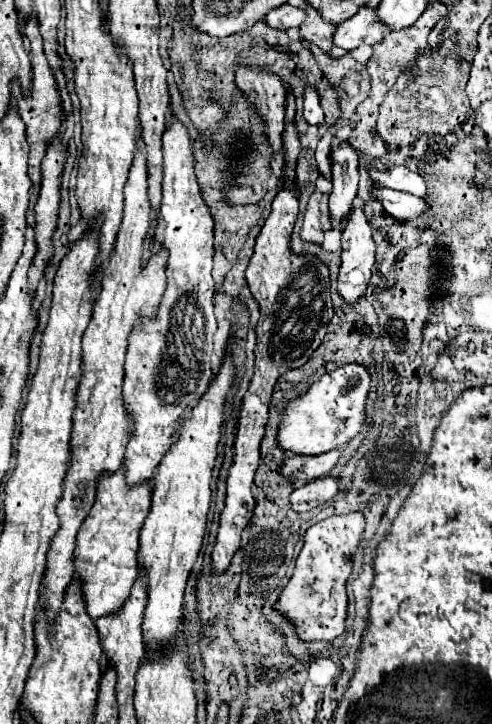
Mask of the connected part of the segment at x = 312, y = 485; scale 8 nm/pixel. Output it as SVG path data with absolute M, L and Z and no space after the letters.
M334 475L318 477L318 481L308 481L302 487L298 487L290 495L290 505L298 513L310 511L310 509L334 499L338 491L340 491L340 477L334 477Z

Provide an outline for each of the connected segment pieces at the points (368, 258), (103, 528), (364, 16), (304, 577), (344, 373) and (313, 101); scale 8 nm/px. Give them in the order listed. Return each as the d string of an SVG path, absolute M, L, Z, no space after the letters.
M352 207L346 229L342 231L342 265L338 275L338 291L346 303L354 303L364 295L374 265L376 245L372 227L362 207Z
M118 469L112 475L104 473L96 481L96 501L92 505L90 515L84 519L82 529L78 531L78 545L74 551L74 579L82 581L82 591L84 591L88 615L92 619L116 613L130 595L130 587L138 577L140 527L144 525L144 519L148 517L150 499L152 499L150 481L146 481L146 485L126 485L126 477L122 477L122 469Z
M364 5L350 21L344 21L336 27L334 45L344 49L356 49L360 45L380 43L390 29L378 21L378 9Z
M360 511L328 517L312 525L304 535L304 547L296 559L296 571L284 587L276 607L296 623L300 639L332 641L346 631L348 593L346 583L354 571L352 557L364 537L366 517Z
M348 363L322 375L312 387L288 405L280 421L278 445L298 455L320 455L342 447L366 425L366 401L372 387L372 375L366 365Z
M308 89L304 95L304 119L310 125L320 125L324 121L324 113L318 103L318 93L314 89Z

